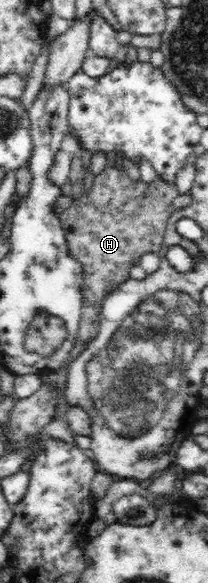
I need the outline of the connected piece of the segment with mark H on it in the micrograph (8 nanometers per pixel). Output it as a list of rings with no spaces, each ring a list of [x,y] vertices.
[[[126,172],[124,187],[126,187],[126,193],[118,195],[118,197],[84,197],[82,211],[80,211],[80,225],[82,225],[82,229],[74,229],[72,225],[68,225],[66,229],[63,229],[69,254],[83,266],[83,304],[76,344],[88,344],[98,335],[101,303],[111,291],[114,291],[121,283],[131,278],[129,269],[139,264],[139,259],[144,253],[160,251],[161,244],[164,243],[167,220],[175,212],[172,201],[181,194],[174,183],[169,185],[159,175],[158,179],[152,181],[152,183],[145,183],[140,179],[138,181],[130,180]]]

